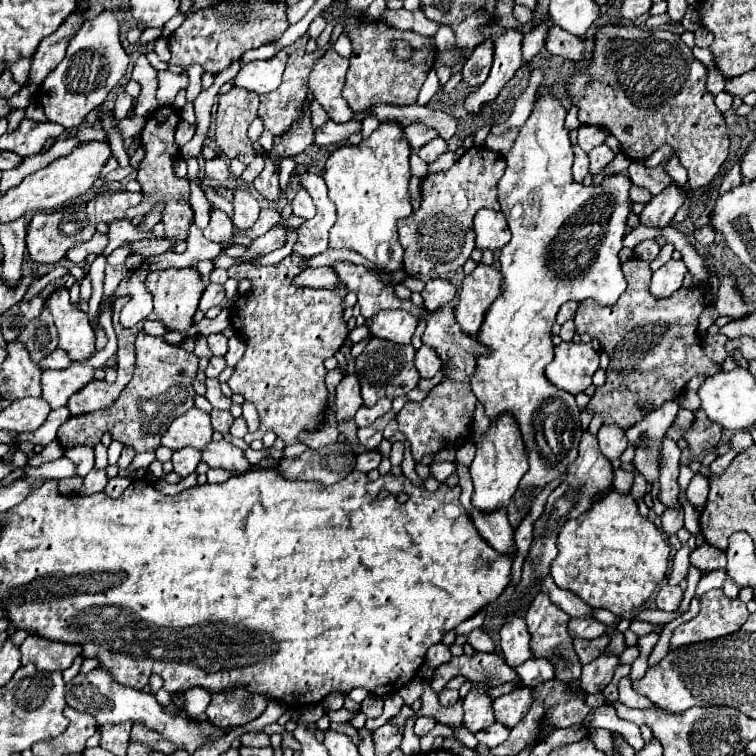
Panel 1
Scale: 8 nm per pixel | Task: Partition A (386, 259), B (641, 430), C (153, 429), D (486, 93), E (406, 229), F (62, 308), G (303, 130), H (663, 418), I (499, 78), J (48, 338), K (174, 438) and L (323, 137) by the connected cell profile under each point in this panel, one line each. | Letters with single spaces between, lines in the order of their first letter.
A
B H
C
D I
E
F
G
J
K
L

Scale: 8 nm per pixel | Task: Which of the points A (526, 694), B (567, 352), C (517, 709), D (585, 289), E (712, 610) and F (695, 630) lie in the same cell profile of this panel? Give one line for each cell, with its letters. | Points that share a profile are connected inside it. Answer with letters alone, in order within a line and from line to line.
A C
B
D
E F

